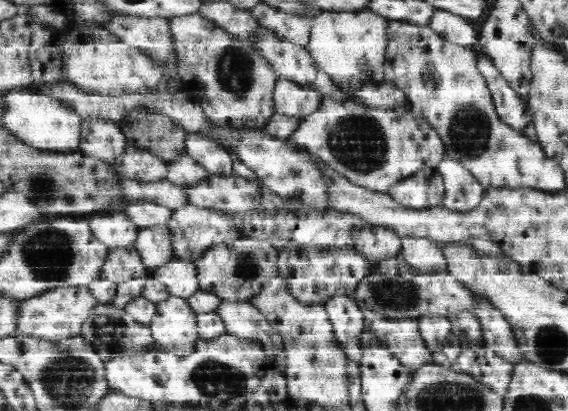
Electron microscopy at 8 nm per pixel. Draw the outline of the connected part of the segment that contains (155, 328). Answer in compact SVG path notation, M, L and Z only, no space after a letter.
M169 294L164 302L156 304L156 316L152 316L152 324L149 326L155 344L168 352L176 352L178 356L186 356L194 350L194 344L199 339L197 324L197 314L190 308L187 299Z

